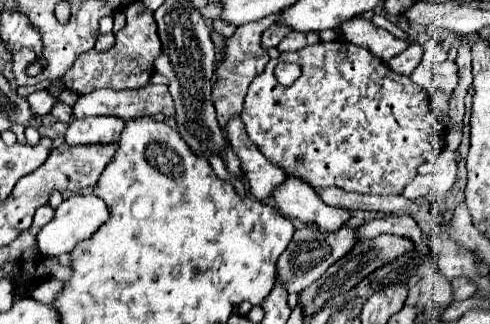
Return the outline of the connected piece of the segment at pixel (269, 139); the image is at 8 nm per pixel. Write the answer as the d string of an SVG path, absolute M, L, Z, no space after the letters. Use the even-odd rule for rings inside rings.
M318 42L312 46L306 46L302 50L296 52L288 52L288 54L280 54L276 60L270 60L264 68L264 72L260 76L256 76L256 80L252 80L248 94L244 98L244 110L240 114L246 132L250 136L250 140L260 148L260 152L276 166L284 168L284 172L294 174L298 178L302 178L304 182L308 182L314 188L322 188L322 186L338 186L344 188L348 192L360 192L360 194L402 194L404 186L418 174L418 166L424 160L434 160L436 154L440 154L440 150L444 148L444 126L432 116L432 106L428 100L428 94L410 80L410 76L400 76L394 74L392 70L388 70L388 66L382 60L376 60L376 56L372 56L370 52L366 52L364 48L356 48L356 44L348 44L348 42ZM278 62L294 62L302 68L300 78L292 84L292 86L280 86L274 78L274 66Z

